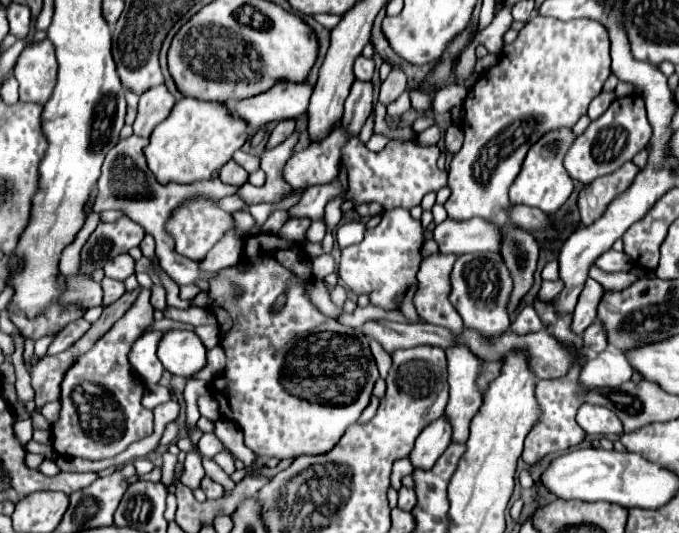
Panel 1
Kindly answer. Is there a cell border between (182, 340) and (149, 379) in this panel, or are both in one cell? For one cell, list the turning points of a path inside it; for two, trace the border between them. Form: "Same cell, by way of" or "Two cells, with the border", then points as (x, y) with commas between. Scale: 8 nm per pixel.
Two cells, with the border (165, 332), (164, 337), (159, 342), (157, 352), (158, 359), (162, 362), (165, 370)

